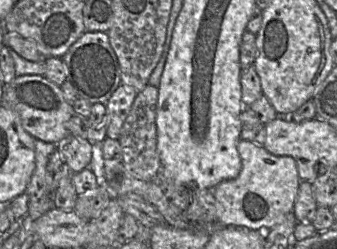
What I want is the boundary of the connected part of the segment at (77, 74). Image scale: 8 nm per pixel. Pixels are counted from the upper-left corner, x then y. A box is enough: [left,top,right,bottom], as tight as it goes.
[61,31,121,105]

